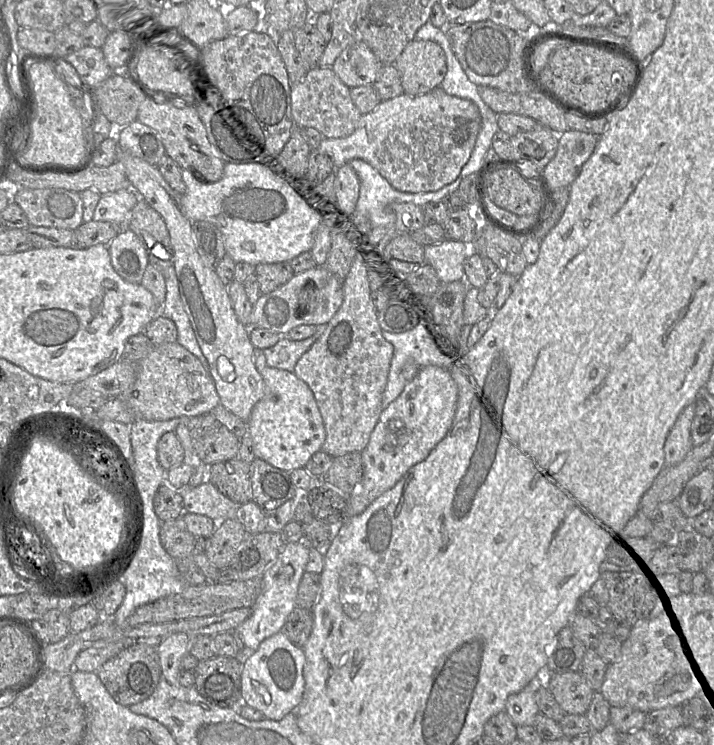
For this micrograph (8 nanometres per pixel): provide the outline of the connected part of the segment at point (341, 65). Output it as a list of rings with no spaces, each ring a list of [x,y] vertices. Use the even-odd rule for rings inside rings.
[[[356,43],[341,52],[332,69],[345,85],[354,88],[372,85],[382,66],[364,43]]]

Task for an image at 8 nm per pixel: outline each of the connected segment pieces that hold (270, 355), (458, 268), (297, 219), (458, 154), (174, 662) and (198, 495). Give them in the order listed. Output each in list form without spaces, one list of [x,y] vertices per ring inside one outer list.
[[[326,325],[316,326],[316,332],[304,340],[291,340],[282,336],[274,346],[263,350],[267,365],[271,368],[294,372],[300,357],[312,347],[325,329]]]
[[[445,238],[439,243],[424,246],[424,259],[433,266],[439,281],[452,282],[466,279],[464,260],[469,250],[470,244]]]
[[[262,161],[254,164],[234,164],[225,163],[223,169],[223,177],[217,182],[207,182],[205,179],[197,179],[191,170],[182,170],[182,179],[185,184],[185,193],[179,198],[179,206],[183,215],[190,221],[206,221],[218,228],[223,236],[223,241],[226,249],[226,254],[228,254],[235,263],[246,262],[253,266],[259,264],[273,264],[281,262],[290,262],[298,255],[304,252],[309,252],[314,244],[315,235],[323,224],[323,217],[330,217],[322,215],[318,212],[309,202],[307,198],[307,193],[301,191],[293,182],[293,177],[287,176],[282,173],[277,167],[275,167],[269,161]]]
[[[440,86],[421,95],[401,94],[381,101],[370,112],[362,114],[355,130],[346,137],[322,138],[319,149],[327,154],[335,169],[356,157],[369,160],[397,190],[408,192],[435,191],[453,182],[473,151],[481,127],[477,106],[466,99],[447,94]]]
[[[175,633],[164,639],[156,648],[161,666],[161,675],[170,684],[181,686],[179,674],[181,660],[189,653],[192,638],[185,633]]]
[[[210,481],[196,487],[187,486],[182,493],[184,513],[207,516],[216,522],[235,518],[239,505],[223,495]]]

